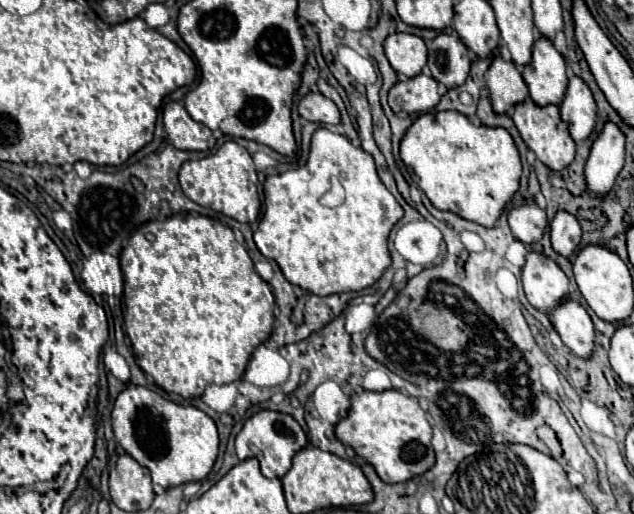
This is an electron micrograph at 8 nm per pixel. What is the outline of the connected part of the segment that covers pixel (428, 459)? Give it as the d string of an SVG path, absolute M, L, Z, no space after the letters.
M361 390L353 394L349 416L335 426L335 436L345 446L351 446L357 456L365 458L387 484L407 482L413 476L425 474L435 464L435 452L431 446L433 428L427 414L417 404L417 398L405 396L397 390Z

